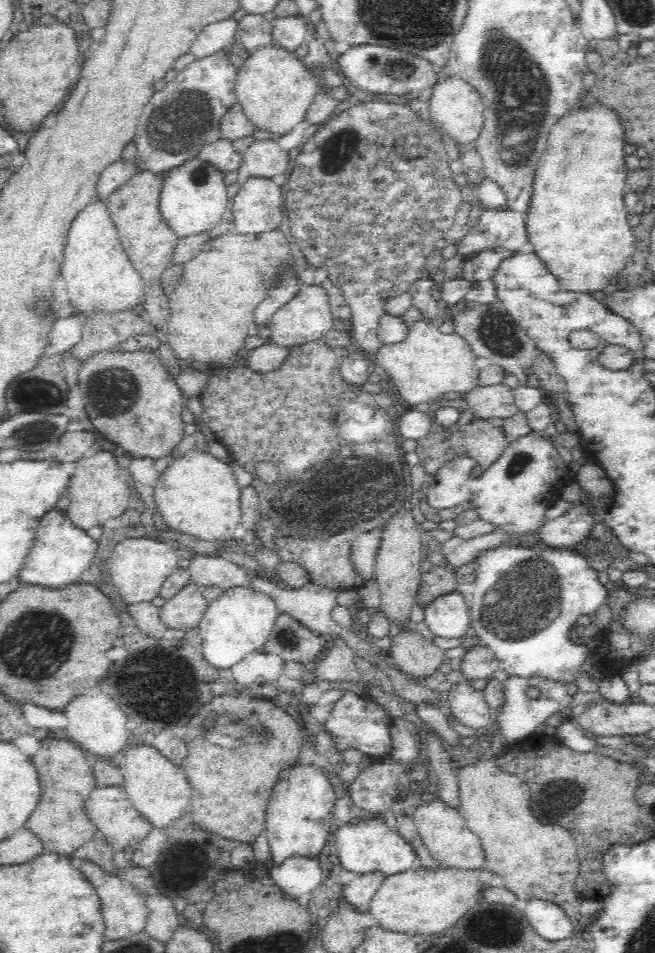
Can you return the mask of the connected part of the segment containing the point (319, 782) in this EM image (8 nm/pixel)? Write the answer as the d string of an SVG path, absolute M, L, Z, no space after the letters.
M312 762L290 763L284 776L274 784L266 806L266 840L272 852L272 861L281 861L292 853L316 855L331 829L336 792L324 767Z

